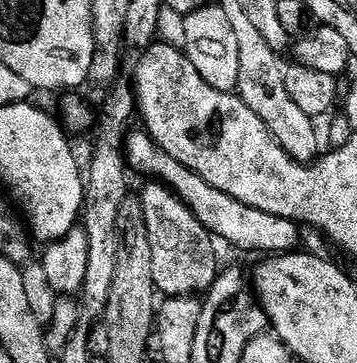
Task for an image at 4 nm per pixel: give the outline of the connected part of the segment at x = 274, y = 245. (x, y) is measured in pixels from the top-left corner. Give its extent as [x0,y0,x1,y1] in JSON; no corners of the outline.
[126,130,301,257]

